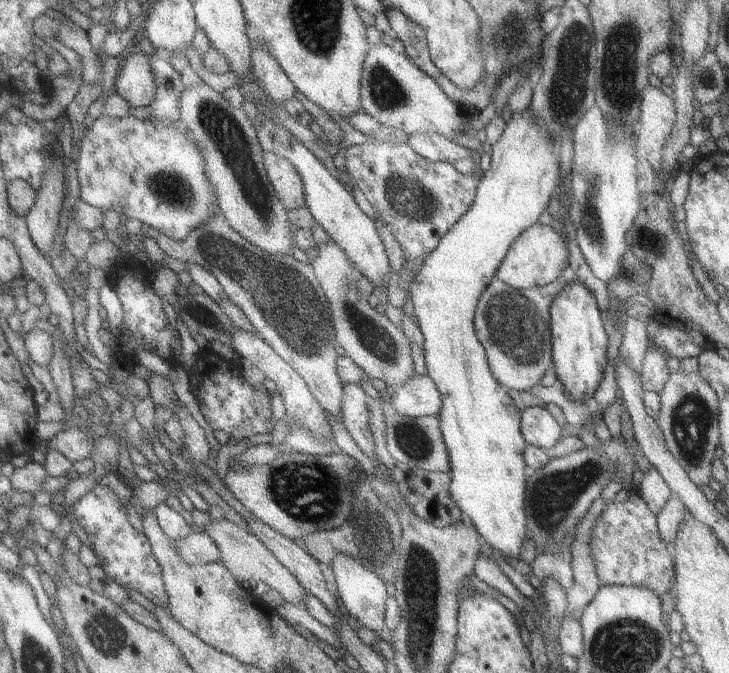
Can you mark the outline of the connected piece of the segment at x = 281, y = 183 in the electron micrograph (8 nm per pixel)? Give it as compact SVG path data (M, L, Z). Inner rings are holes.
M265 152L265 160L272 184L289 210L307 207L307 189L303 176L292 160L273 152Z

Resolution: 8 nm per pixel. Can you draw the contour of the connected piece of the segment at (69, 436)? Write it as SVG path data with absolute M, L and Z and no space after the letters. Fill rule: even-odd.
M71 426L69 429L60 431L47 444L49 450L56 448L72 462L91 458L90 454L93 450L88 434L84 430L80 430L79 426Z

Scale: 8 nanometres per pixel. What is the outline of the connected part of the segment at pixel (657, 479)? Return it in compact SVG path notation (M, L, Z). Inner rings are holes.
M650 466L642 476L636 490L655 515L664 508L664 504L673 495L668 484L654 466Z

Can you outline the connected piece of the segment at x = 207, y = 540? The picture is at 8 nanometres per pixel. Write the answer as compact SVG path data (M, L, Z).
M208 532L194 533L176 542L176 550L190 564L222 563L222 552Z

